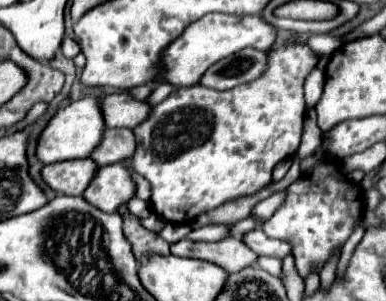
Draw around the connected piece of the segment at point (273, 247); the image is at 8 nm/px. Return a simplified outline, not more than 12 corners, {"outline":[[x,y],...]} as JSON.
{"outline":[[261,228],[243,236],[247,246],[261,256],[285,258],[291,244],[269,238]]}

